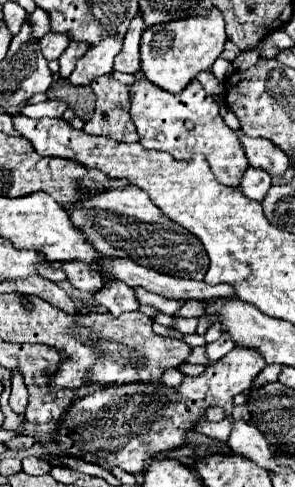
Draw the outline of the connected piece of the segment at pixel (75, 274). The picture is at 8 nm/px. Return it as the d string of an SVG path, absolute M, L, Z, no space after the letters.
M63 262L61 268L67 274L67 280L81 292L97 292L99 288L103 288L103 278L85 262Z

